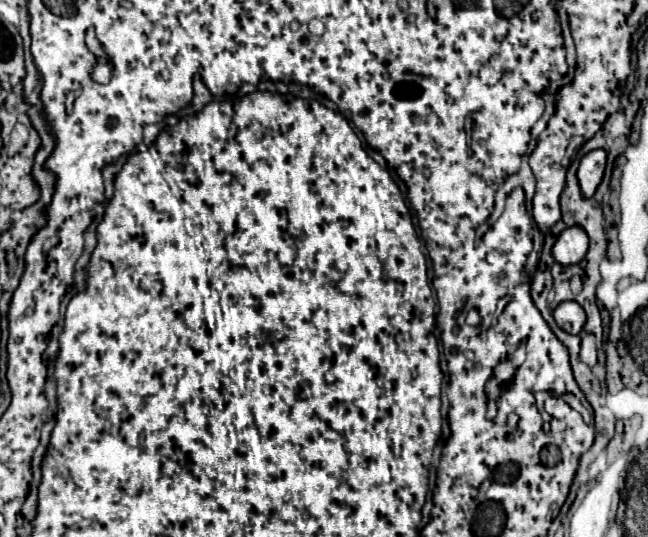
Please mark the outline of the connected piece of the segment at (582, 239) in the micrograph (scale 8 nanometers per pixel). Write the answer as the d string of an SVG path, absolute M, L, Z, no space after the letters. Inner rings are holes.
M572 226L560 232L552 248L552 254L556 262L560 262L562 266L570 266L580 262L586 256L586 250L588 250L588 234L580 226Z

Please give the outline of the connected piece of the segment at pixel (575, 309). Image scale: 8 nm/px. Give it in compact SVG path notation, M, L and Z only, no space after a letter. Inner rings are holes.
M568 300L554 308L554 320L564 332L578 334L586 322L586 312L584 308L580 308L580 304L576 304L574 300Z

